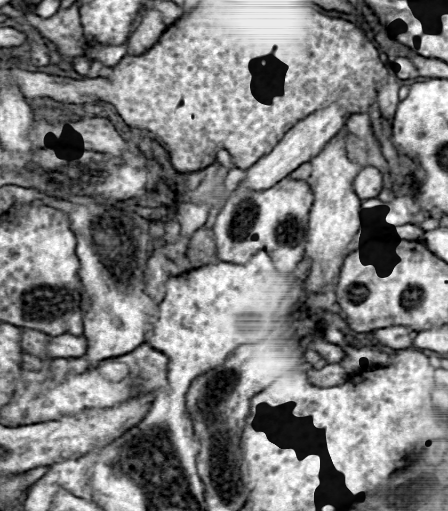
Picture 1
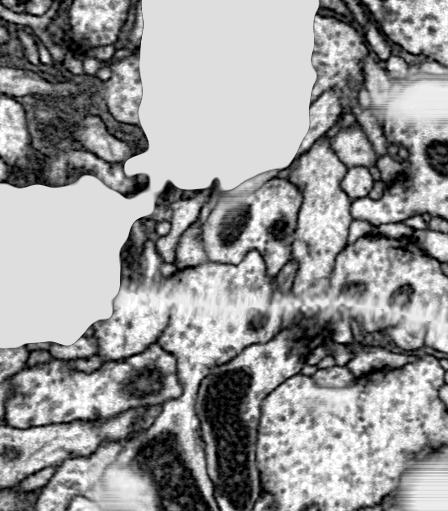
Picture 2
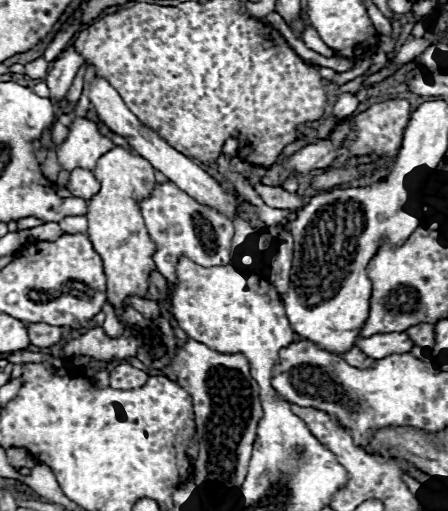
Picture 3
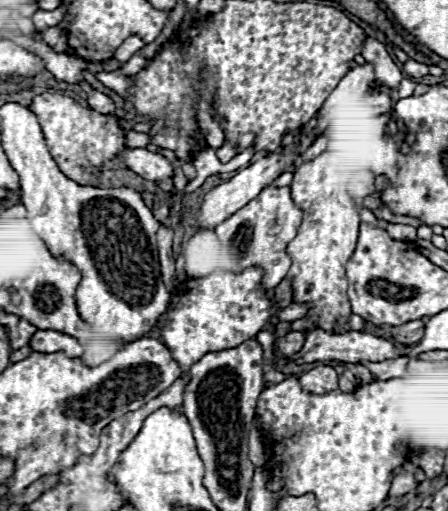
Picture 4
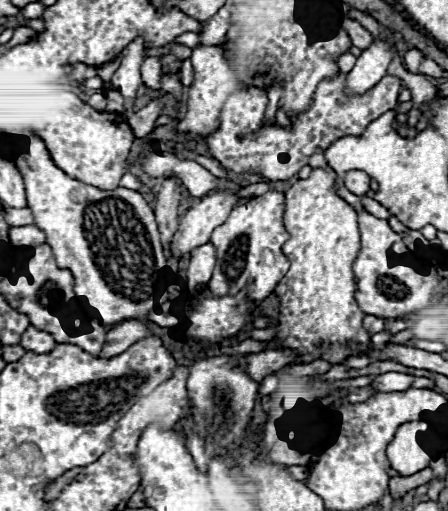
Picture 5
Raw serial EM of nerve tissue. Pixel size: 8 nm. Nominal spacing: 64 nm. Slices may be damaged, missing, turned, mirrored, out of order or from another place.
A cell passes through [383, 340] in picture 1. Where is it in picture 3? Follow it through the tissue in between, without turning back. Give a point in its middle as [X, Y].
[41, 336]

